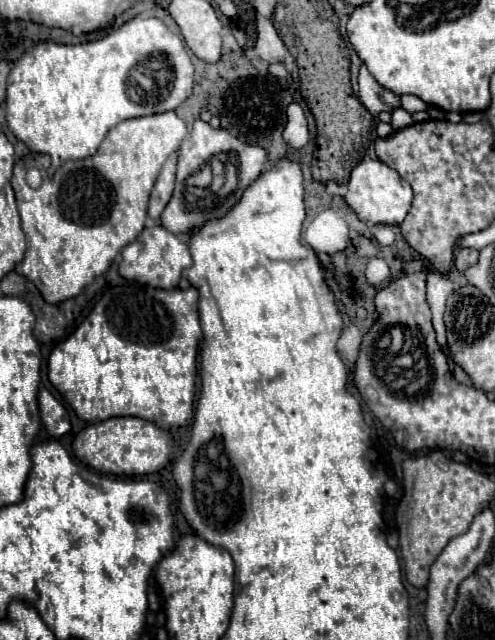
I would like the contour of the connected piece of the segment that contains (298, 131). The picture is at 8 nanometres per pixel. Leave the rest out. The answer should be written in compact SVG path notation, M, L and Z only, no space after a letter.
M292 101L286 107L286 125L282 131L282 137L288 145L288 149L302 149L310 141L310 131L308 131L308 121L304 115L304 109L300 103Z

